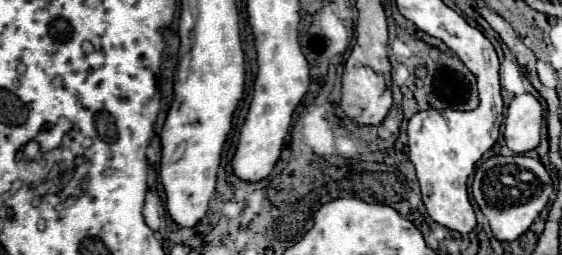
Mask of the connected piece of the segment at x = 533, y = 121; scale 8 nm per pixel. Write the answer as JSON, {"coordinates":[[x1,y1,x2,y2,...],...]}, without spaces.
{"coordinates":[[532,94,514,96,504,120,504,142,516,152,524,154,540,144,542,106]]}

